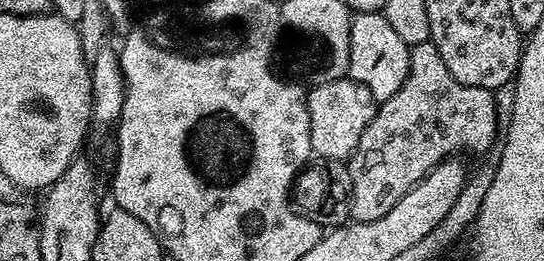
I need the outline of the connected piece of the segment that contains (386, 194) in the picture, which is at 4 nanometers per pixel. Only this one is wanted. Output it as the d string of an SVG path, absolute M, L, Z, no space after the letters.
M432 42L419 43L410 50L410 69L402 89L394 97L383 100L376 108L376 116L370 121L362 141L354 149L352 158L347 160L352 182L352 214L357 223L378 221L385 213L390 213L394 205L411 187L416 187L444 159L455 156L456 151L478 151L485 153L497 146L496 97L486 89L474 85L462 85L450 77L438 49Z

